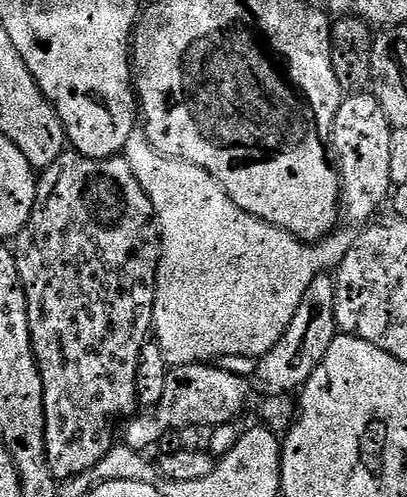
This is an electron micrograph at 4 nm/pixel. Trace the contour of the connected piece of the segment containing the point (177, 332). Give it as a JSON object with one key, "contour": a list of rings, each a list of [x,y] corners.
{"contour":[[[140,128],[132,133],[130,140],[126,140],[122,157],[130,164],[130,172],[134,172],[134,176],[138,180],[138,184],[142,184],[146,196],[150,196],[150,204],[154,208],[160,227],[160,267],[156,273],[156,299],[154,300],[152,324],[154,340],[162,348],[162,356],[168,362],[169,367],[172,368],[208,364],[213,360],[220,360],[216,358],[253,358],[253,360],[259,360],[264,355],[269,354],[278,344],[280,337],[286,332],[290,320],[294,320],[294,312],[298,312],[298,304],[302,304],[302,296],[306,296],[306,288],[310,288],[310,284],[315,278],[321,277],[323,270],[320,269],[324,265],[335,268],[340,265],[342,260],[346,260],[346,252],[350,252],[350,248],[354,248],[354,240],[358,240],[361,232],[359,225],[344,224],[331,236],[323,239],[319,248],[302,242],[290,232],[266,224],[262,219],[250,216],[245,210],[238,208],[238,204],[234,204],[234,200],[230,200],[226,188],[222,188],[222,184],[218,184],[218,180],[214,180],[214,176],[210,176],[210,172],[177,158],[167,158],[166,155],[153,150],[150,140],[144,134],[143,129]]]}

